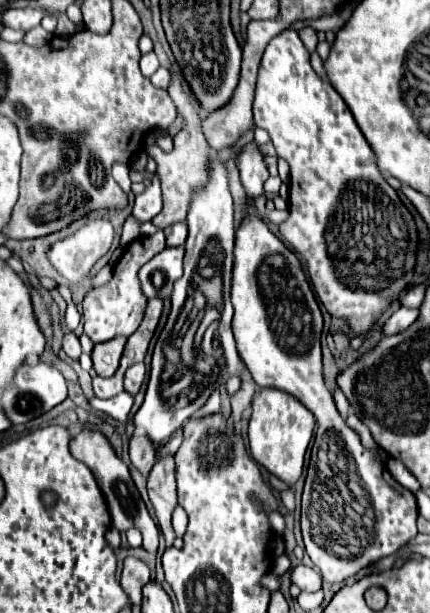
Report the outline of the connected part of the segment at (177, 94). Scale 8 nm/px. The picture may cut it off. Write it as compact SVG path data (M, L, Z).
M177 63L171 65L171 85L167 91L169 91L169 97L173 99L179 115L183 117L183 127L173 137L173 143L175 143L173 151L163 153L157 145L147 149L147 153L157 161L157 175L159 175L161 189L163 189L163 209L159 215L153 217L153 221L163 221L161 227L169 227L177 221L185 221L191 193L207 181L207 159L211 155L211 147L209 147L209 143L205 143L205 135L201 131L199 103L197 103L193 91L189 91L189 85L185 83L185 77L181 75L181 67Z

